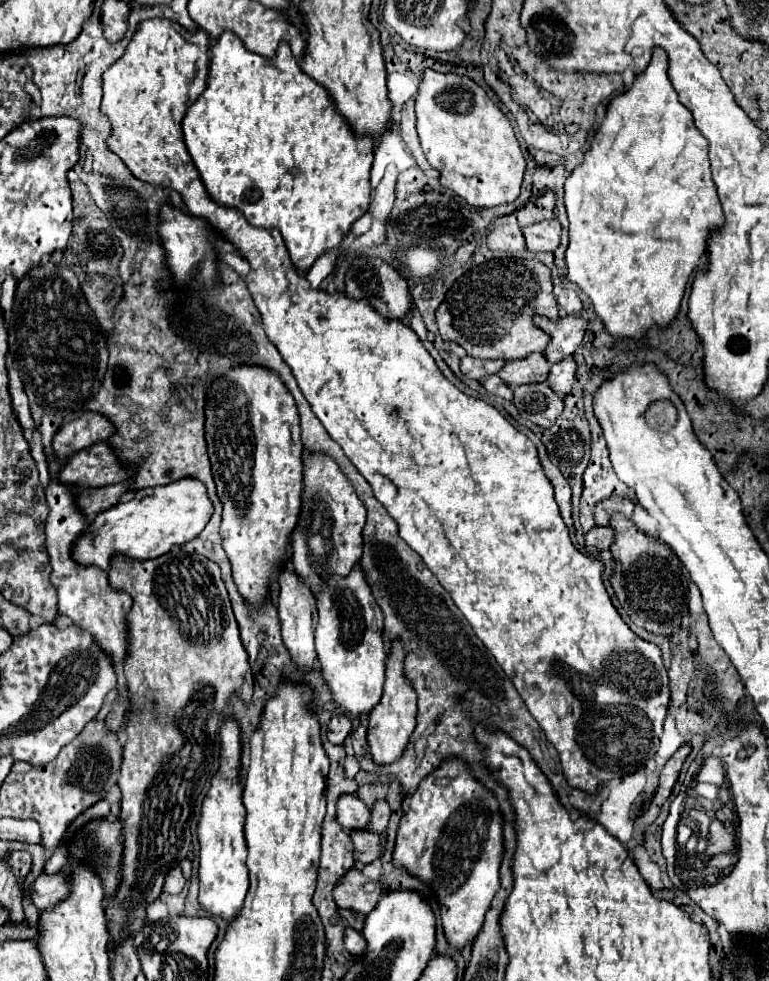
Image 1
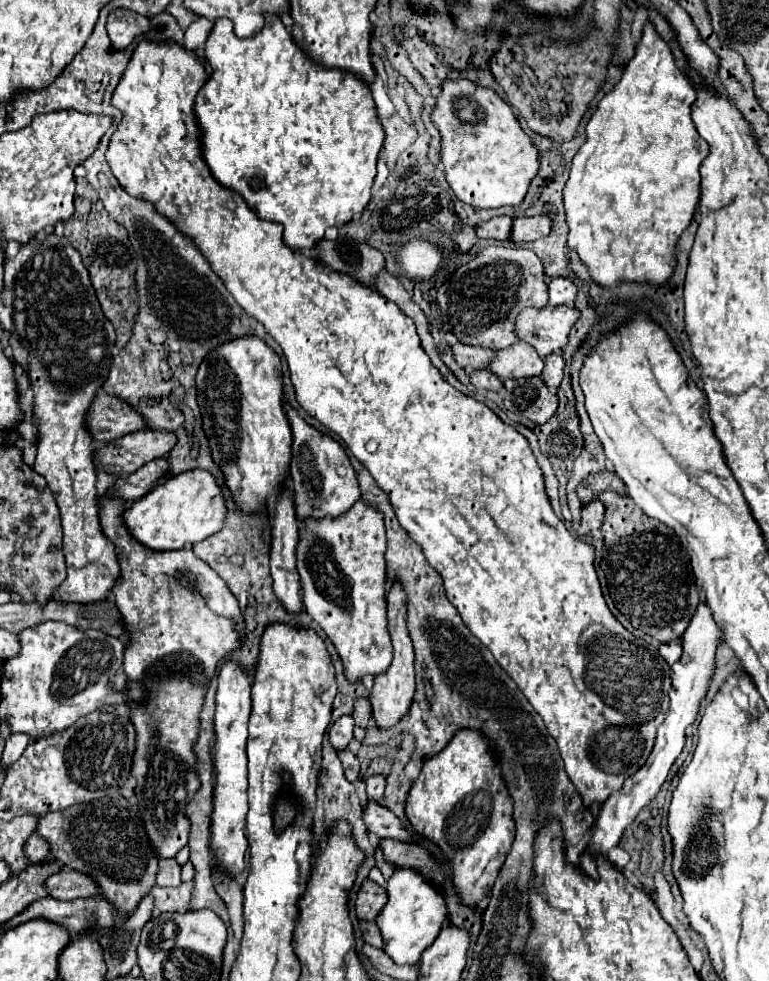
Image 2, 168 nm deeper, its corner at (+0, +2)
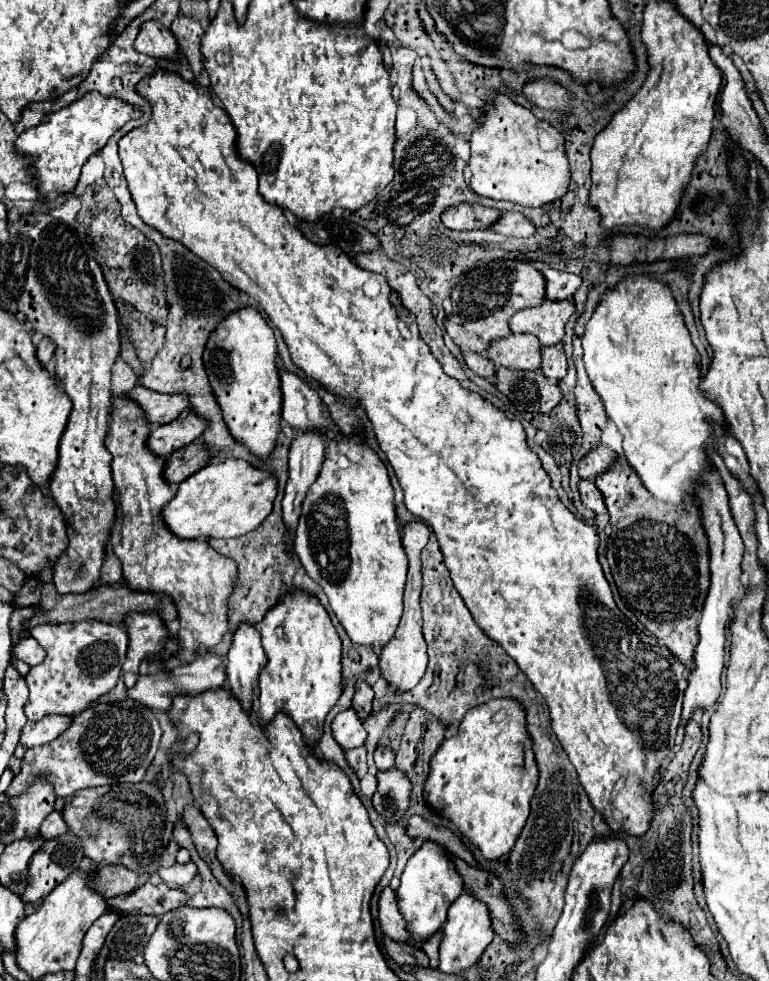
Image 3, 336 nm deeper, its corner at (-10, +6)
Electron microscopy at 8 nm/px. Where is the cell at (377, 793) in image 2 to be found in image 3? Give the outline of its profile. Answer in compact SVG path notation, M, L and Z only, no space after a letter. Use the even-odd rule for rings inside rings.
M378 747L374 753L374 761L378 769L390 769L394 767L394 751L390 747Z

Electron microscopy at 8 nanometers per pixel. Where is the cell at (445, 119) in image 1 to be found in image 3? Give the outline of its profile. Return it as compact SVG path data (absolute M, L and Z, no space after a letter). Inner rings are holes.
M498 93L492 101L484 103L482 113L484 123L480 123L480 127L472 133L470 139L472 147L472 157L468 163L472 169L470 189L480 197L488 197L494 201L512 201L522 207L542 207L546 203L554 203L556 199L564 197L570 185L570 165L564 153L562 133L554 129L548 121L536 119L530 109L514 103L508 95L502 93Z

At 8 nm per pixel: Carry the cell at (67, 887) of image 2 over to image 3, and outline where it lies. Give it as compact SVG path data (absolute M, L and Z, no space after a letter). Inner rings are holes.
M104 865L98 869L92 885L106 899L130 895L140 885L140 873L124 865Z

